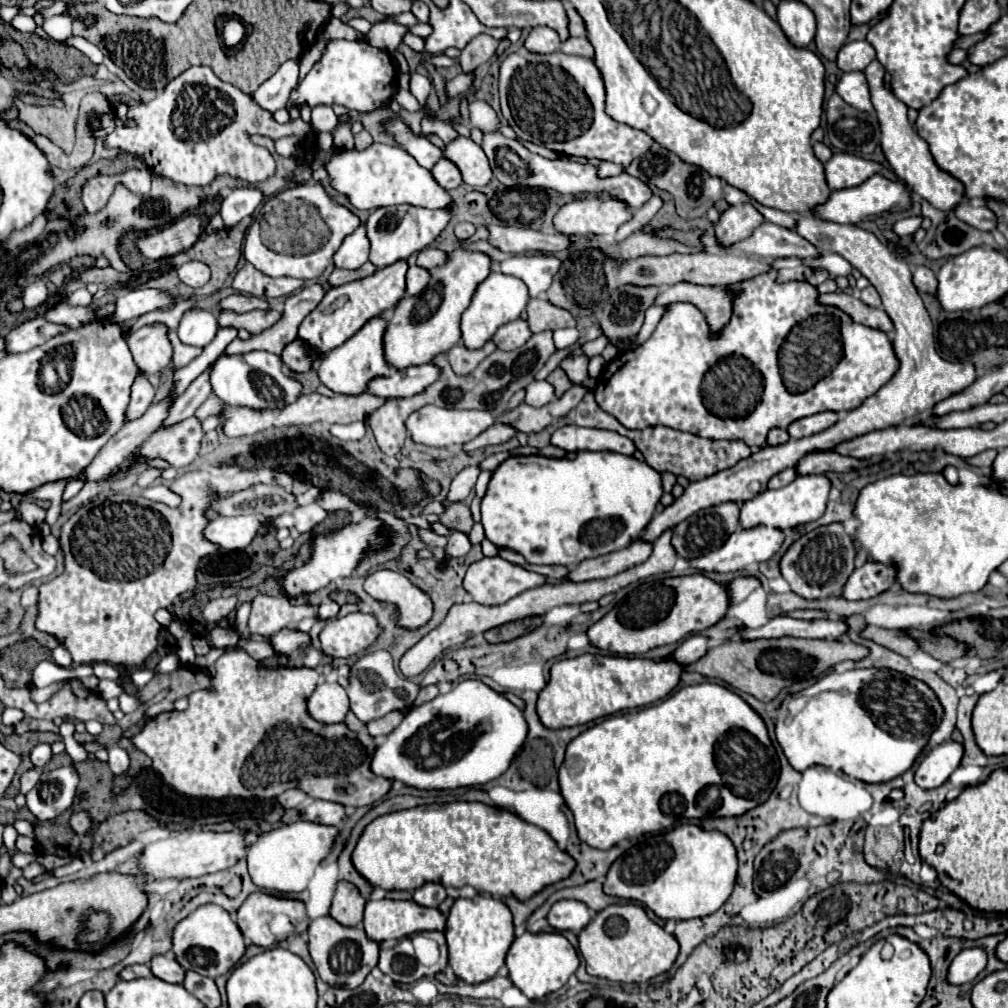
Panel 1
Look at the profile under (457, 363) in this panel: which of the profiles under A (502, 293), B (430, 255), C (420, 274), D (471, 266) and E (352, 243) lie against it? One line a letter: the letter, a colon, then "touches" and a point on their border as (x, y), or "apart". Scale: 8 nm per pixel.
A: touches (474, 348)
B: apart
C: apart
D: touches (453, 346)
E: apart

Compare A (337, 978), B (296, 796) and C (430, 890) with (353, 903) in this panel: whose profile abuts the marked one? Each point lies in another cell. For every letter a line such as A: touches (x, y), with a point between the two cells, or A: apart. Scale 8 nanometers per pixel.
A: touches (343, 924)
B: apart
C: apart

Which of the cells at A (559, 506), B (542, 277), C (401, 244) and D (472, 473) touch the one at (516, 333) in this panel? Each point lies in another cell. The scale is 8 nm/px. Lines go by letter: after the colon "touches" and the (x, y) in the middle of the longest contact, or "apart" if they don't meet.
A: apart
B: apart
C: apart
D: apart

